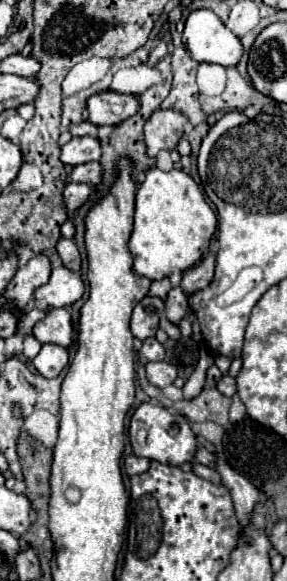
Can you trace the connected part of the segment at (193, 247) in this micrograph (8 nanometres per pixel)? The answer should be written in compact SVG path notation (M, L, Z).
M151 167L145 173L145 181L139 185L135 193L135 223L133 233L129 239L129 251L133 255L133 269L139 275L149 277L151 281L169 277L171 273L183 273L191 269L207 251L209 241L217 227L217 215L207 205L199 185L193 181L191 175L187 175L181 169L161 171L159 167Z

